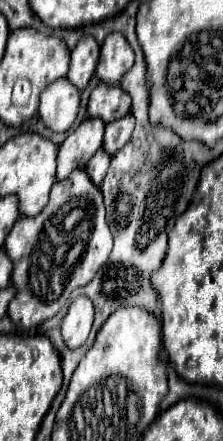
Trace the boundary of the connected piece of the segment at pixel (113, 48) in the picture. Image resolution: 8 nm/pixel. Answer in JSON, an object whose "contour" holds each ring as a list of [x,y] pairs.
{"contour":[[[110,33],[100,49],[100,61],[96,67],[96,77],[104,83],[116,85],[120,77],[132,67],[134,51],[128,45],[126,37],[122,33]]]}

